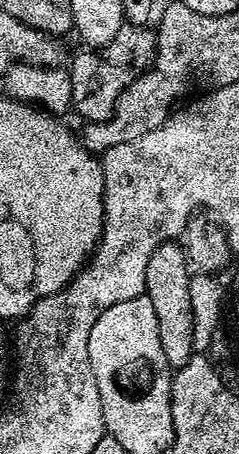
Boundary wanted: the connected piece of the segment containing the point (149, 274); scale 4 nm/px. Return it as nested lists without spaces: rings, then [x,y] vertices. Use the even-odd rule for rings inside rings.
[[[172,240],[161,243],[152,254],[152,261],[146,264],[144,289],[148,299],[154,304],[154,312],[158,315],[158,334],[162,336],[162,348],[166,352],[166,360],[173,368],[184,366],[194,357],[196,350],[194,344],[194,312],[190,300],[192,277],[185,247]]]

